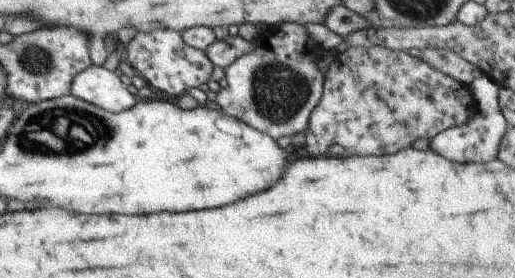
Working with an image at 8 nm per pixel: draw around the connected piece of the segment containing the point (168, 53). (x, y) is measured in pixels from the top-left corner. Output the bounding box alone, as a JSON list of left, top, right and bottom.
[123,28,212,97]

